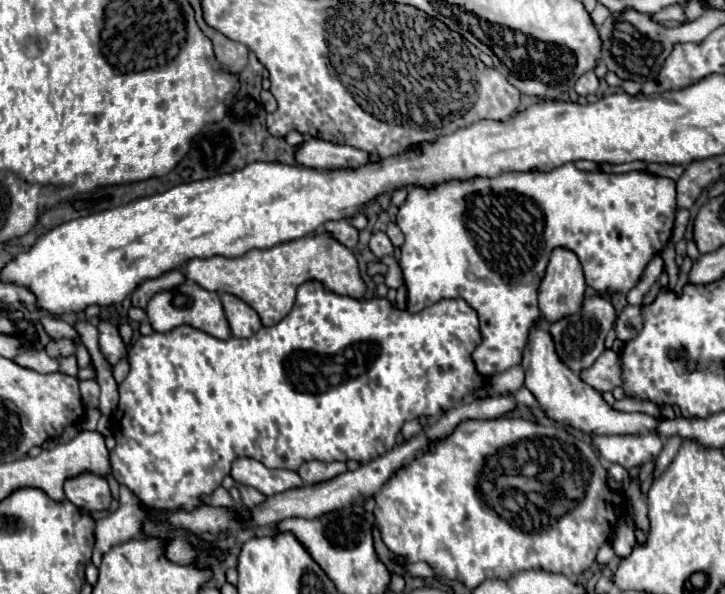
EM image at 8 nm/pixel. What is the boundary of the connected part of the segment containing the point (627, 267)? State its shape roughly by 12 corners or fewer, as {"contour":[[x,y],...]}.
{"contour":[[548,172],[410,186],[408,310],[462,296],[482,376],[520,364],[556,246],[626,294],[674,180]]}

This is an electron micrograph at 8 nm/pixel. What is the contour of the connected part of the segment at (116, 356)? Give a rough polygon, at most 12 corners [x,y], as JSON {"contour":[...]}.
{"contour":[[110,322],[98,324],[98,344],[110,366],[126,356],[126,344]]}

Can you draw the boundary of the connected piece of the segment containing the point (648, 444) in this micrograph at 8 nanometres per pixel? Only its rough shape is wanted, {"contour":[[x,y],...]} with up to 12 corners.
{"contour":[[592,434],[604,460],[628,470],[656,460],[656,434]]}

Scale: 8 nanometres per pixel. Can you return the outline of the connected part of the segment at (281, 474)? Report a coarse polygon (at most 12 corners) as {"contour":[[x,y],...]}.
{"contour":[[236,458],[230,476],[272,496],[302,486],[298,472]]}

